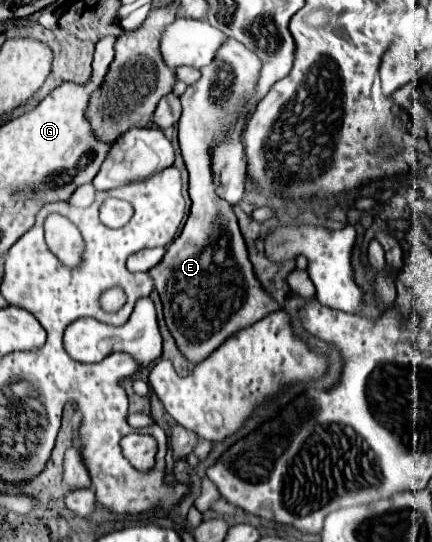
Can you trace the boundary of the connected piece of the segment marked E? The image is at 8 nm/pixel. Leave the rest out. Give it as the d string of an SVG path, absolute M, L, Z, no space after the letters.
M228 37L228 41L218 49L212 63L202 67L200 73L202 73L200 79L196 83L188 85L186 91L180 95L182 115L180 115L178 125L176 125L180 151L182 151L186 169L190 173L190 189L188 189L190 199L192 199L190 217L188 217L182 233L178 235L178 239L166 249L164 259L150 269L150 275L154 279L154 287L164 303L166 325L168 325L180 353L190 363L200 363L214 349L218 349L218 345L222 345L230 335L234 335L242 327L252 325L254 321L266 317L268 313L280 309L280 305L266 293L266 289L258 281L254 267L248 259L246 243L244 243L242 233L238 229L238 221L236 221L236 215L232 211L232 205L228 205L226 201L220 201L220 197L216 197L216 191L214 191L216 187L214 187L214 181L210 175L210 165L208 165L208 149L212 145L212 133L216 133L216 129L224 131L224 123L236 115L236 111L242 107L244 99L252 93L252 89L256 85L256 75L260 75L260 59L256 57L256 53L252 53L248 47L244 47L240 41Z

